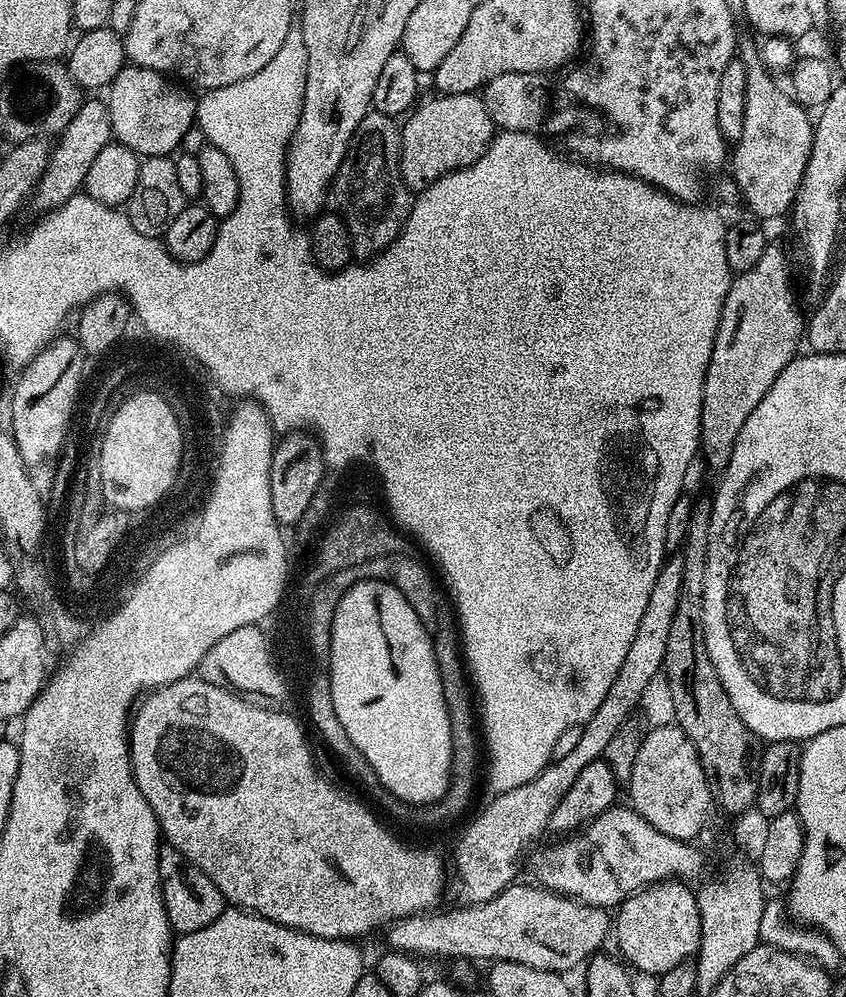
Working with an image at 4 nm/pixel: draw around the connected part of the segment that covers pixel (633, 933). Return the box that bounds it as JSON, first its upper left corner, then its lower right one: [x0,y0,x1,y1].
[614,880,700,978]

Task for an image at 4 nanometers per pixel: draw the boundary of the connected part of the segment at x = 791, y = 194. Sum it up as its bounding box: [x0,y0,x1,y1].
[730,39,814,221]

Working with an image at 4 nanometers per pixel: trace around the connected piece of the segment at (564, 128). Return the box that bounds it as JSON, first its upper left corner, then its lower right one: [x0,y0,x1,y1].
[482,72,585,133]

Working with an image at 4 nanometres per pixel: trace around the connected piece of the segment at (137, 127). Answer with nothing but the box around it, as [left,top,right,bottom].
[106,66,196,158]

